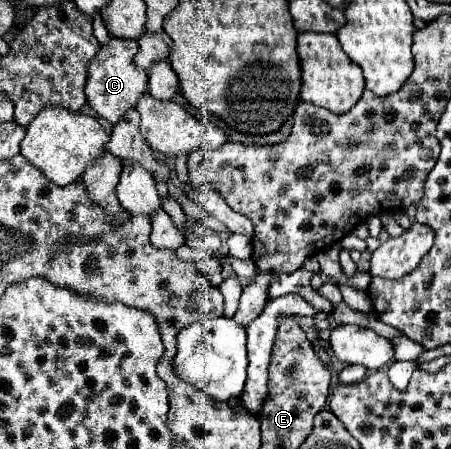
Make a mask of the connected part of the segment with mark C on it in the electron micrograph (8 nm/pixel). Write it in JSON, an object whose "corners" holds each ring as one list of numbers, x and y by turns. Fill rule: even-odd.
{"corners":[[114,40,102,44,96,52,94,60,88,64,88,80,86,80,86,98,92,108,106,118,110,124,116,124,130,108,134,108,138,96,146,92,148,74,134,64,134,54,138,50,136,40]]}

